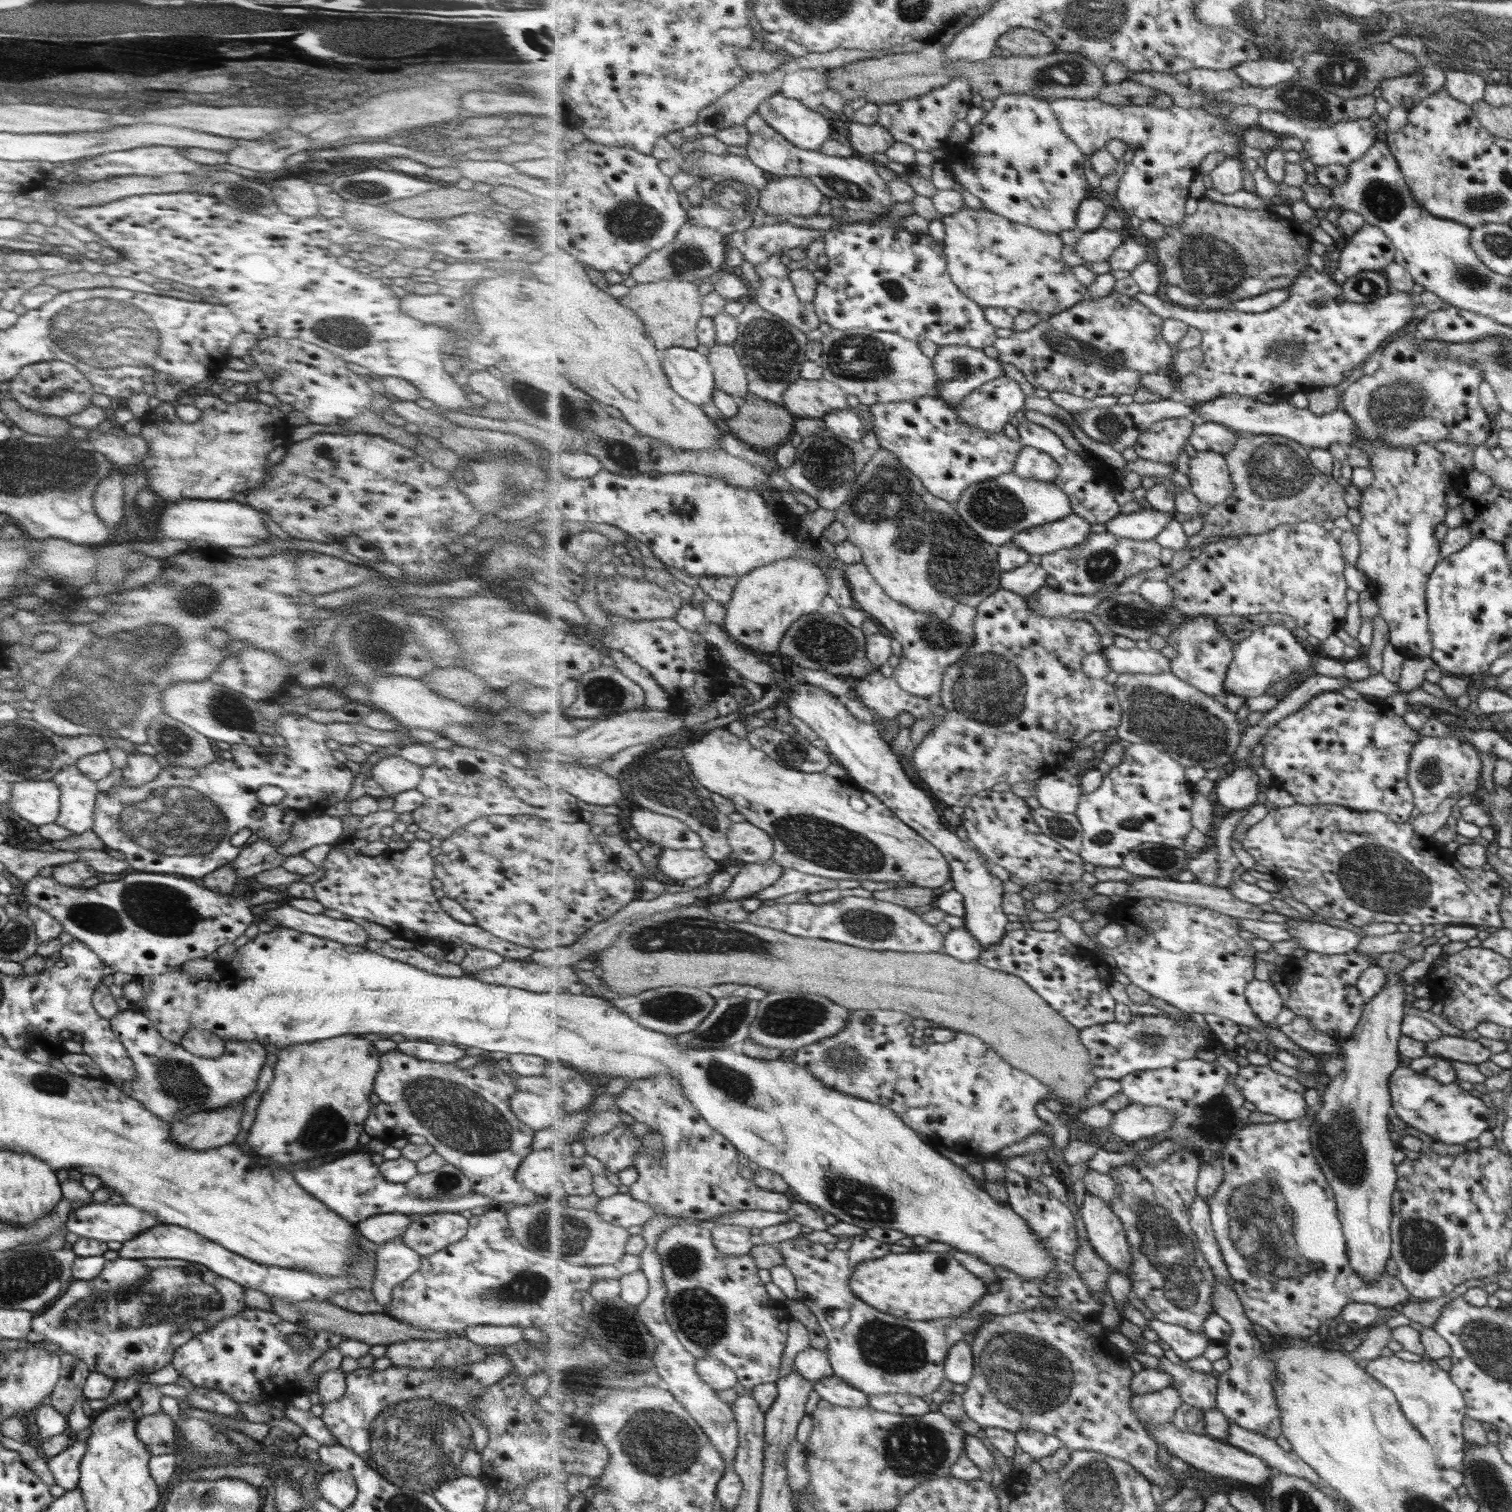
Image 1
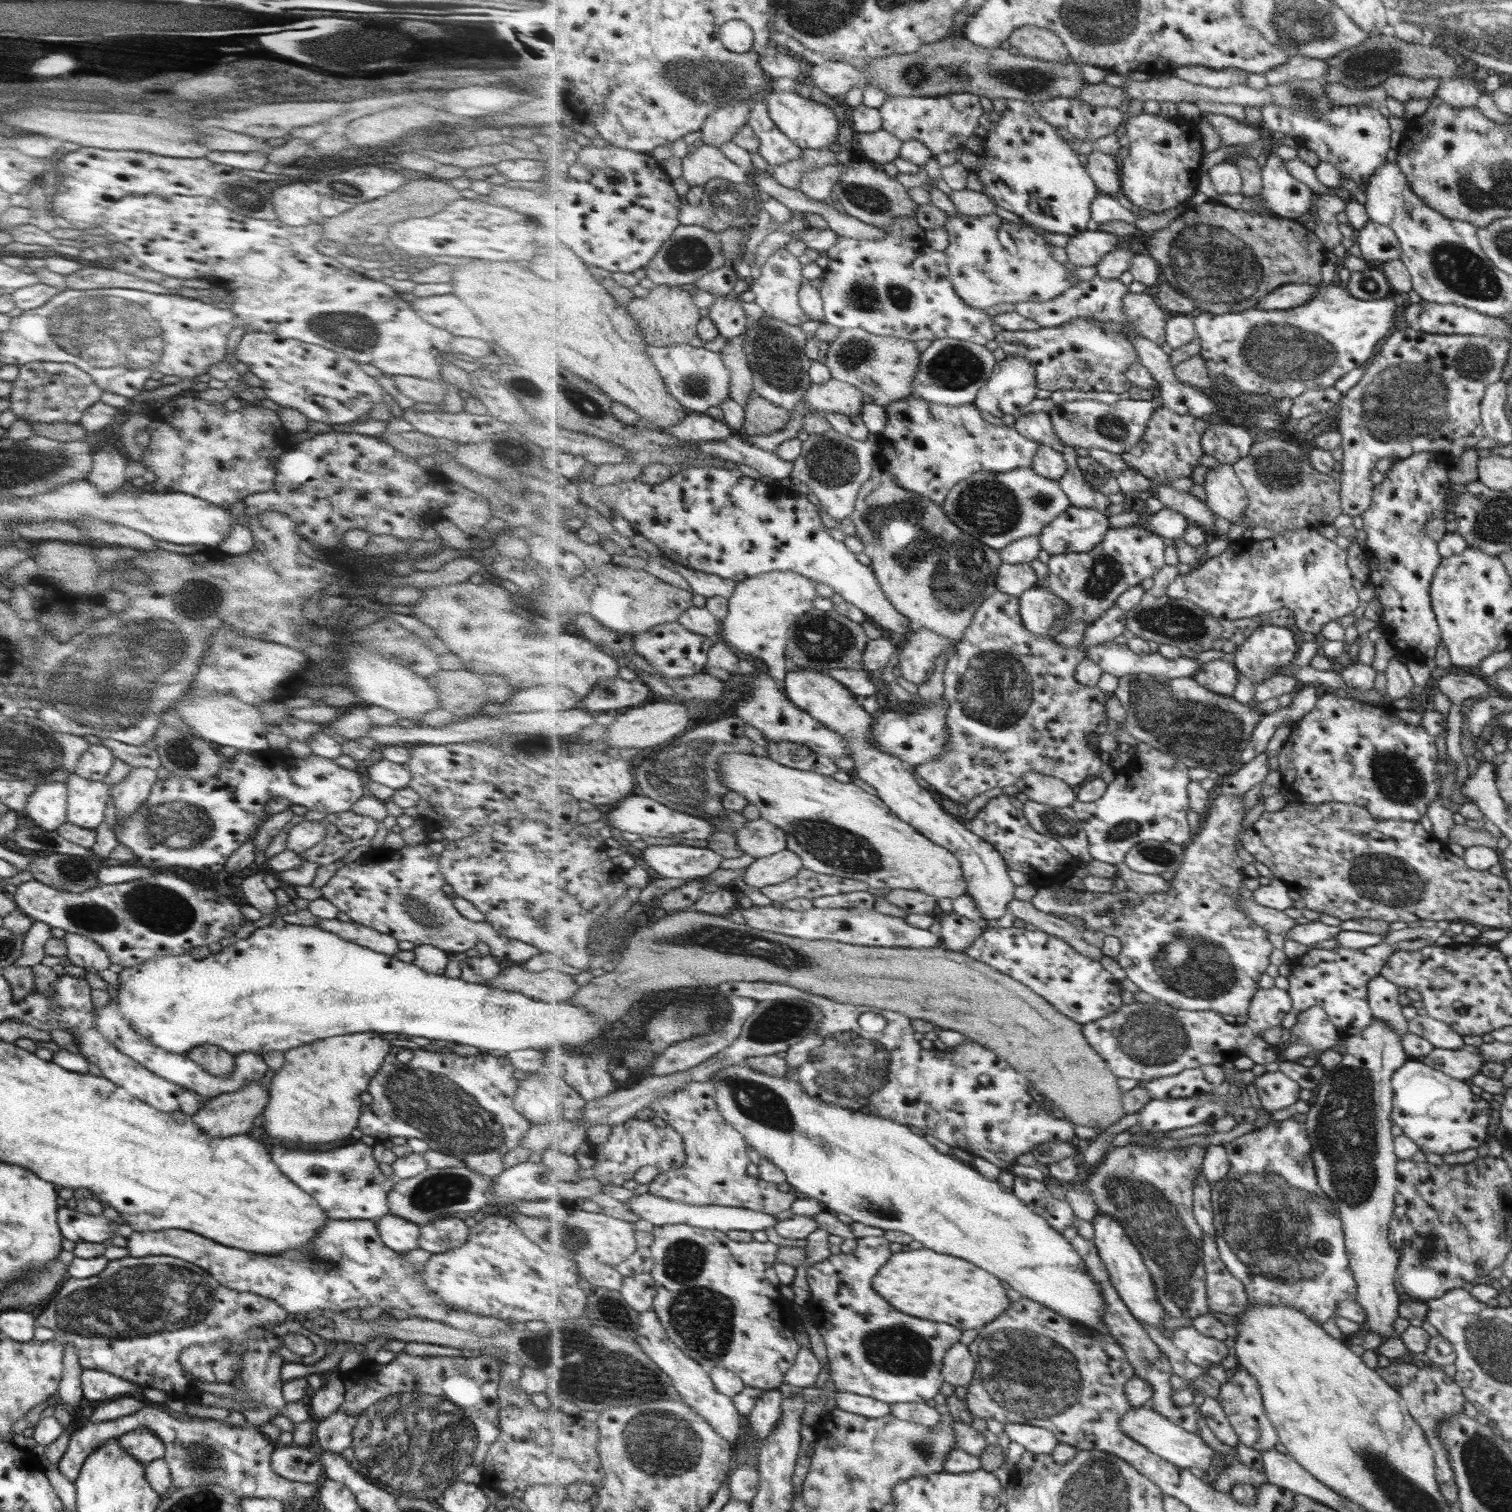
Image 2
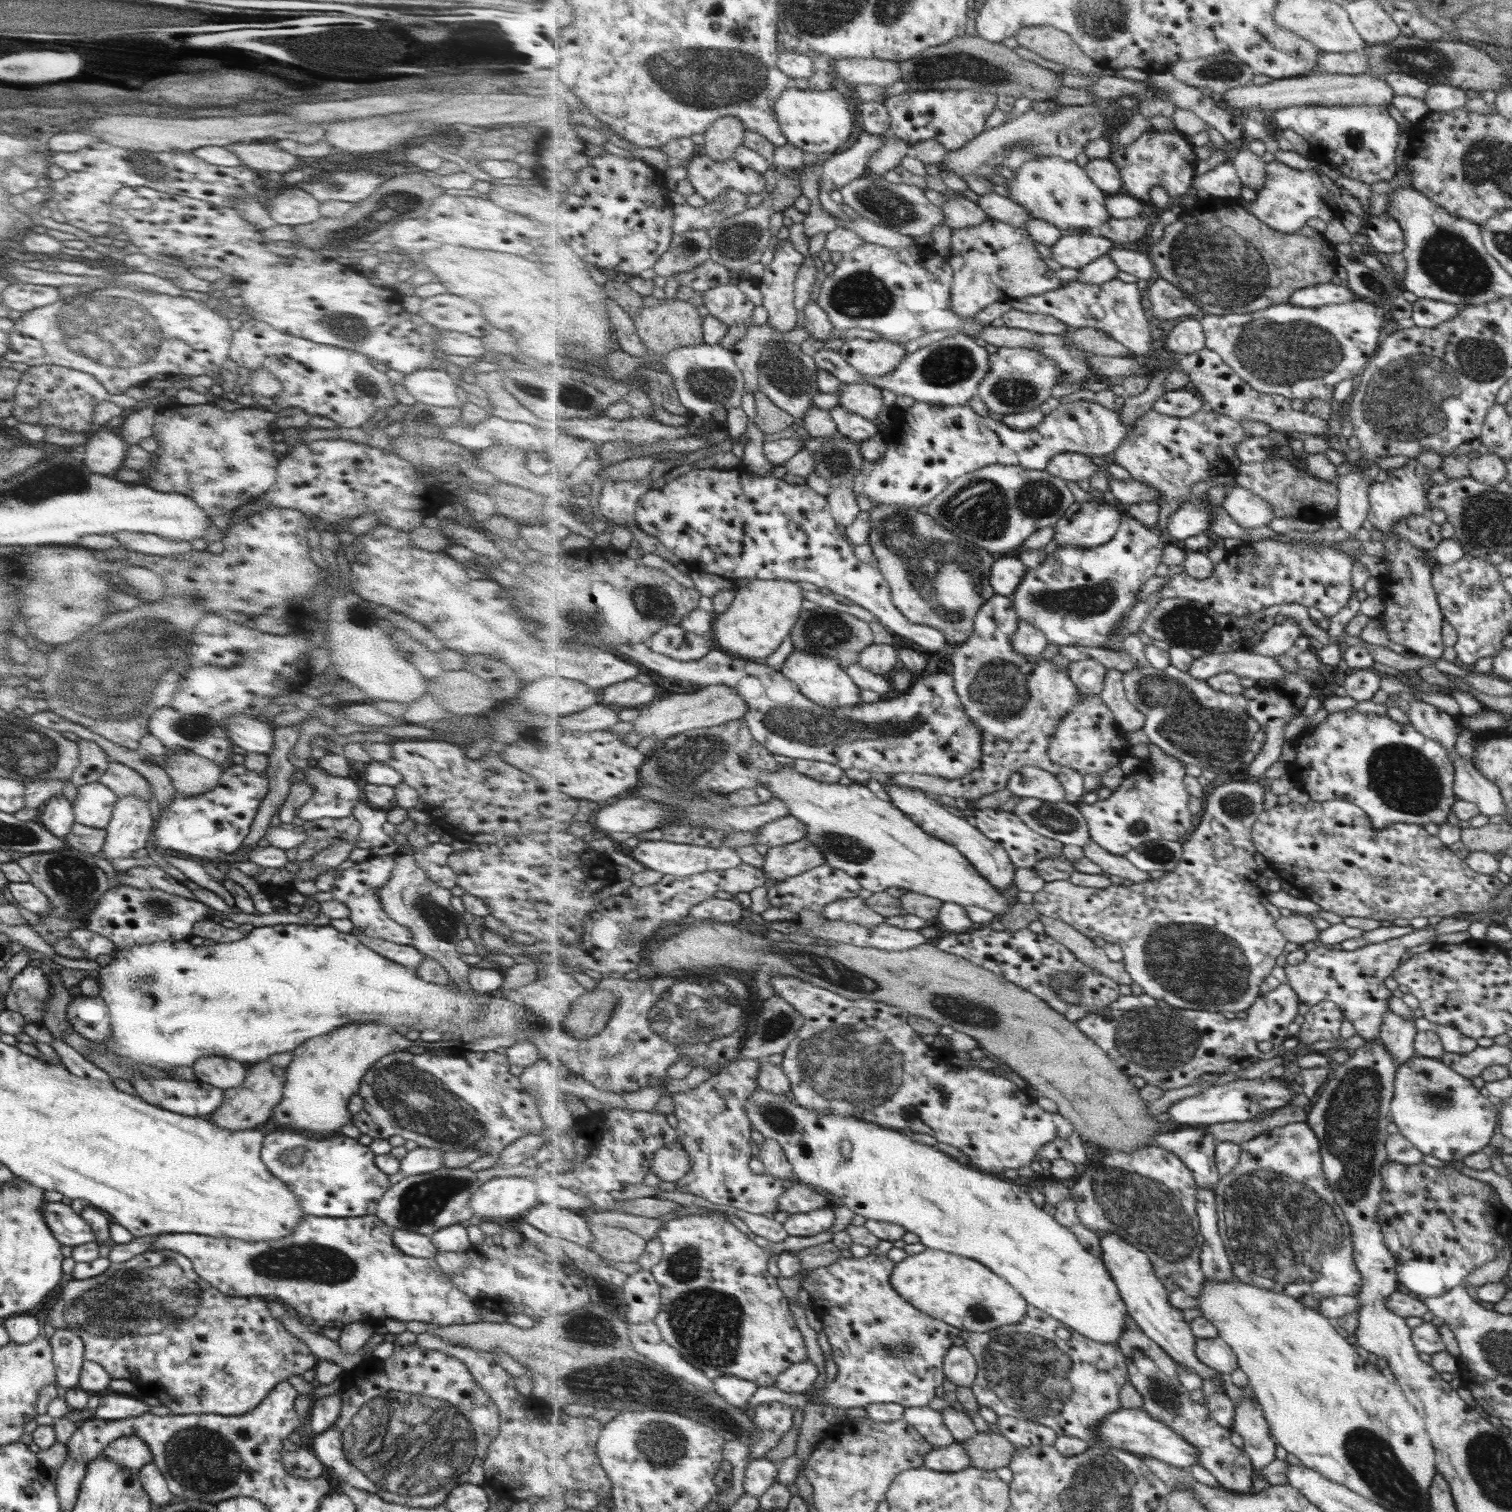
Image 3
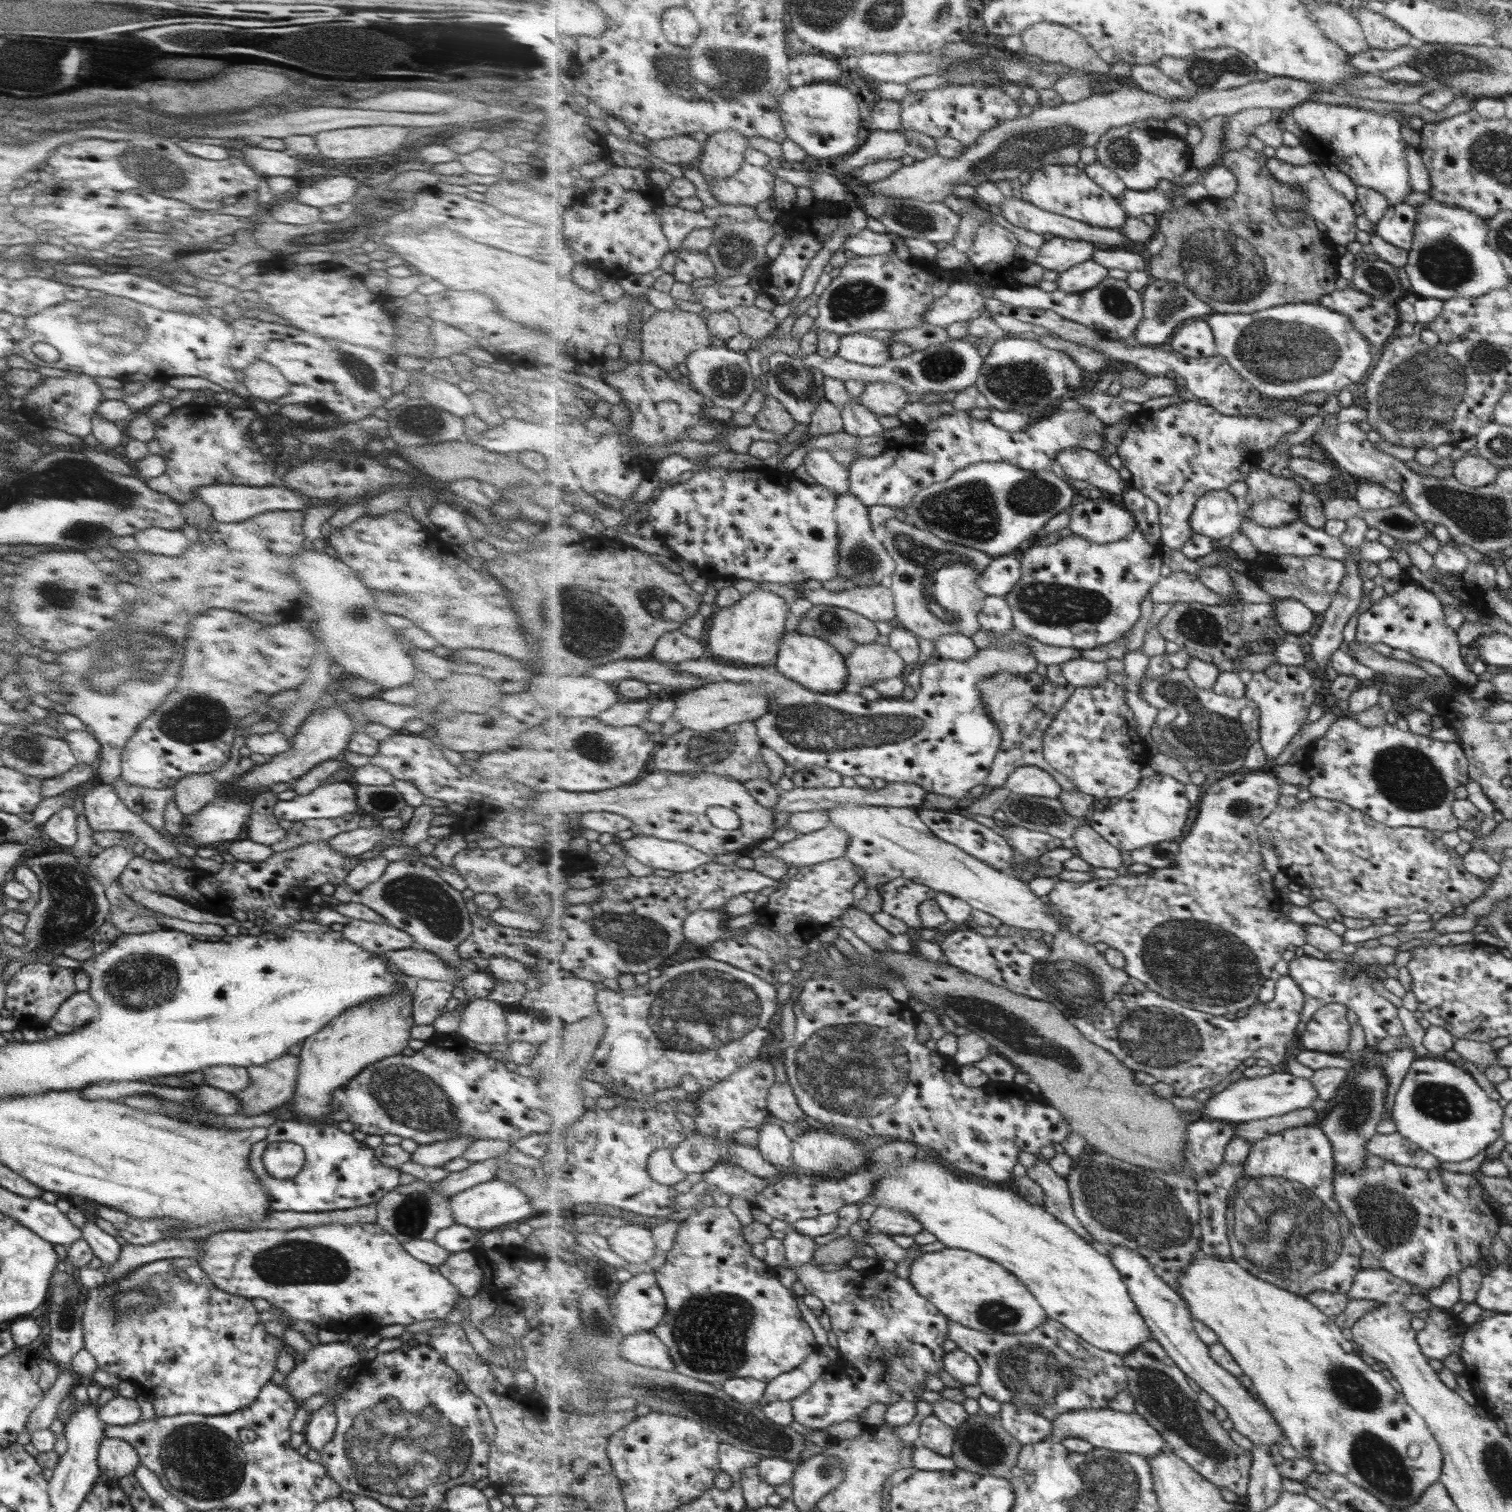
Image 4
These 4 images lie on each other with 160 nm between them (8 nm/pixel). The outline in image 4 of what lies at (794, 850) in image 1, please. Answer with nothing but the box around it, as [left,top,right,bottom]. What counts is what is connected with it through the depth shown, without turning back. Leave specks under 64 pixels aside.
[825,804,1063,934]

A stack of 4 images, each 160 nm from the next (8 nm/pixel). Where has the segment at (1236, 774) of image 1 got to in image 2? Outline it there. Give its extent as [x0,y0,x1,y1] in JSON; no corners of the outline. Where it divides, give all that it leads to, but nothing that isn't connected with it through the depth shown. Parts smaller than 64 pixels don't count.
[1220,753,1269,795]

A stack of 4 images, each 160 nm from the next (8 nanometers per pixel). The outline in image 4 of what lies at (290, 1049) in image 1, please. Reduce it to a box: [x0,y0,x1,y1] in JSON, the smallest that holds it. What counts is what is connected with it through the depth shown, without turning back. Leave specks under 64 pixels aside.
[291,987,415,1120]

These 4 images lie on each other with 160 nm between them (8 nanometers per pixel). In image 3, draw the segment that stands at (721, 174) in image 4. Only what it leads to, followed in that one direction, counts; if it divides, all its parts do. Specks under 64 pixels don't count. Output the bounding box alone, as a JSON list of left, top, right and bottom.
[701,117,747,161]

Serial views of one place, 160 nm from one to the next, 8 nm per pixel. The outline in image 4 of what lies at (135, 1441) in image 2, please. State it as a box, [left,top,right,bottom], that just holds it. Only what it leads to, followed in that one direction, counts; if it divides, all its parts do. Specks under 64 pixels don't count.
[96,1438,139,1478]

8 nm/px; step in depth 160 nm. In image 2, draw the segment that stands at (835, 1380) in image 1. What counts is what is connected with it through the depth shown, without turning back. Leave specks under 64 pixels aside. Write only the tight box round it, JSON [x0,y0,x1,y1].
[835,1390,892,1418]

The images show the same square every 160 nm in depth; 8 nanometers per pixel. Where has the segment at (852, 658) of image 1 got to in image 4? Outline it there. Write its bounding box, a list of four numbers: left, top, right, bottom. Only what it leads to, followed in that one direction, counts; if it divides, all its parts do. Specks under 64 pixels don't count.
[799,606,880,657]

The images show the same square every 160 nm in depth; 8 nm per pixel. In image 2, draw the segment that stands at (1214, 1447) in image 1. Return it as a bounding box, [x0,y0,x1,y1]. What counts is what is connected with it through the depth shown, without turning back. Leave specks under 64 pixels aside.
[1120,1406,1219,1470]

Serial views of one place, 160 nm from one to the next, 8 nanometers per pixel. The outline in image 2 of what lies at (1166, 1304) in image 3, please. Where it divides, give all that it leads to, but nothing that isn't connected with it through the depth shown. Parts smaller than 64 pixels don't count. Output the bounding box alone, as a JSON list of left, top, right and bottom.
[1093,1212,1169,1334]

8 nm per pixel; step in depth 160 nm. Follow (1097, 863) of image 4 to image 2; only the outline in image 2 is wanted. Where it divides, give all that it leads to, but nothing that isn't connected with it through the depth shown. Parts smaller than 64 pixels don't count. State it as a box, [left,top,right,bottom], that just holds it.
[1116,862,1171,894]

